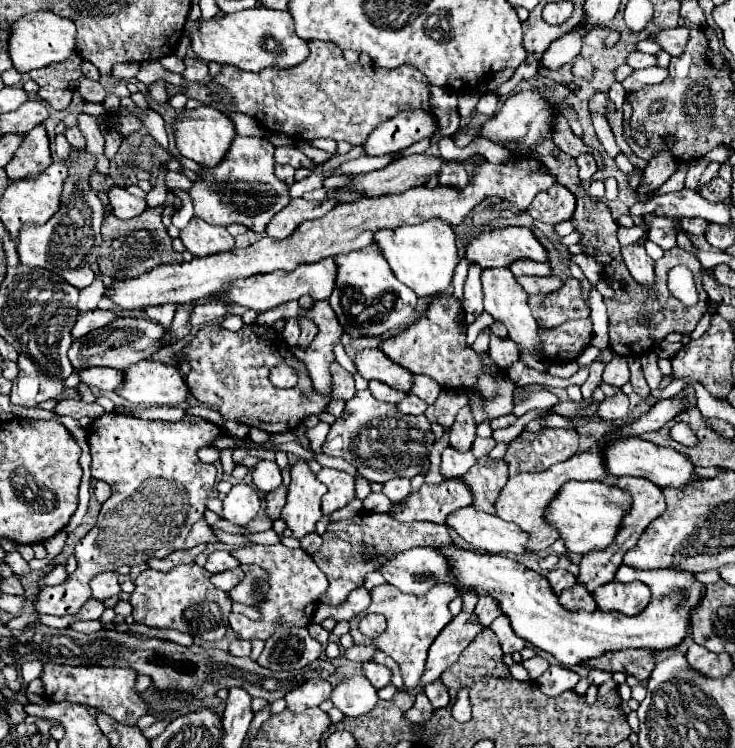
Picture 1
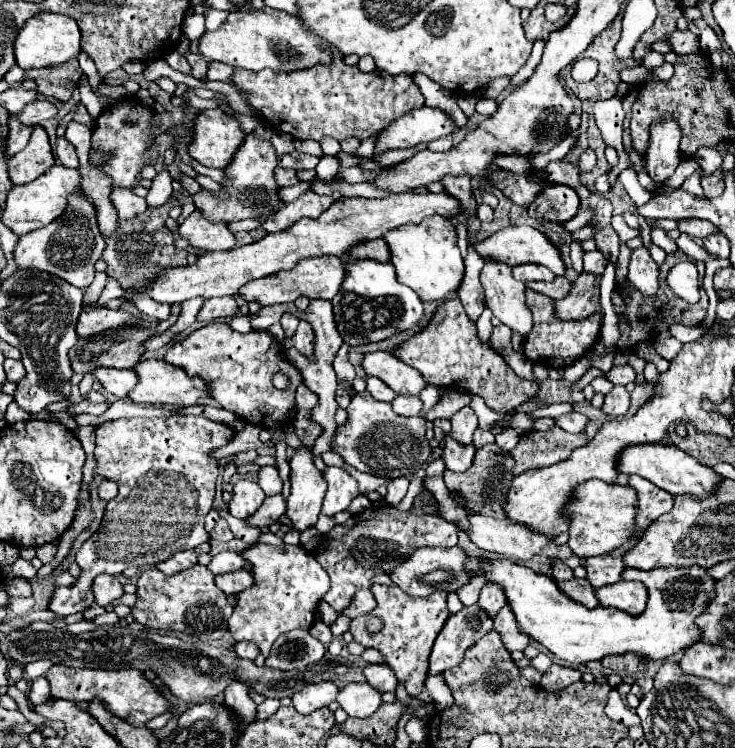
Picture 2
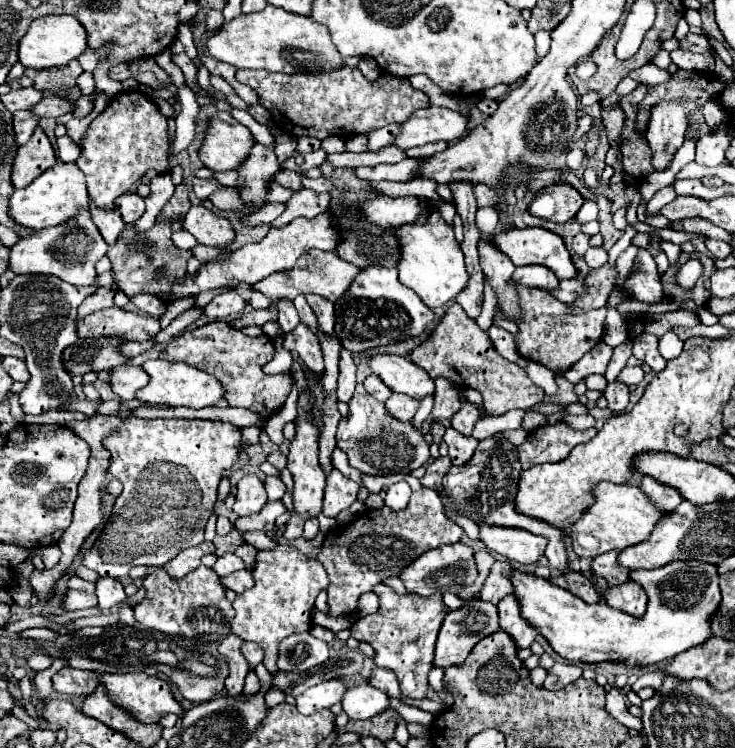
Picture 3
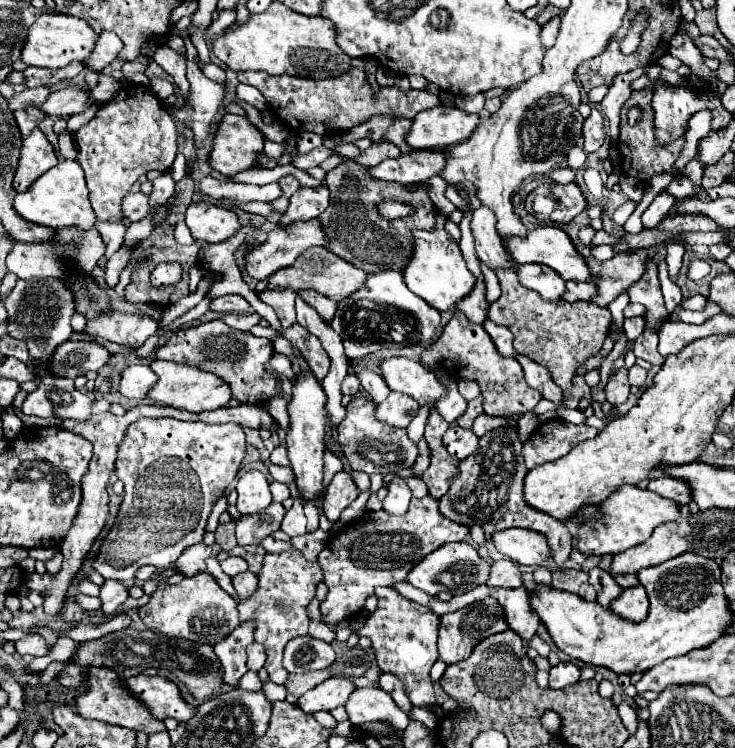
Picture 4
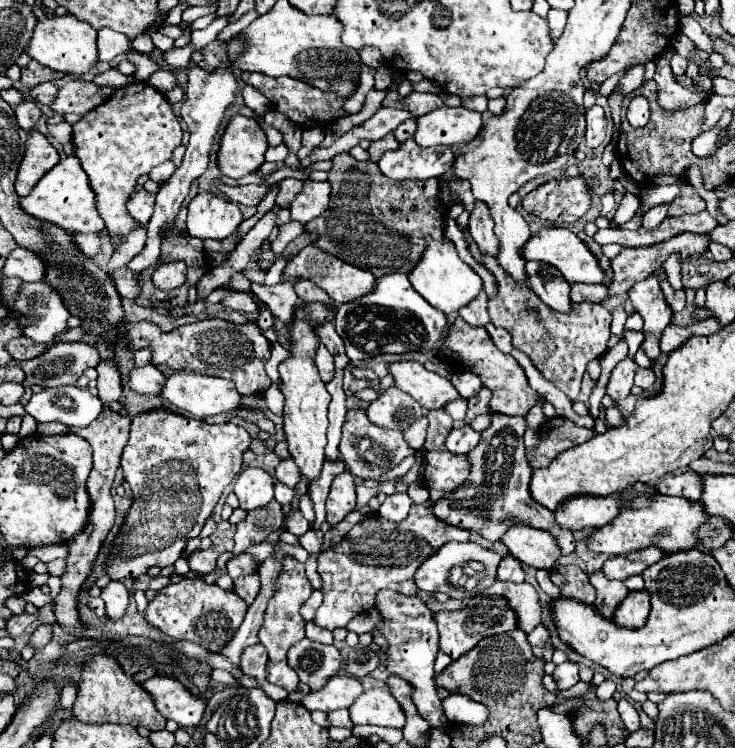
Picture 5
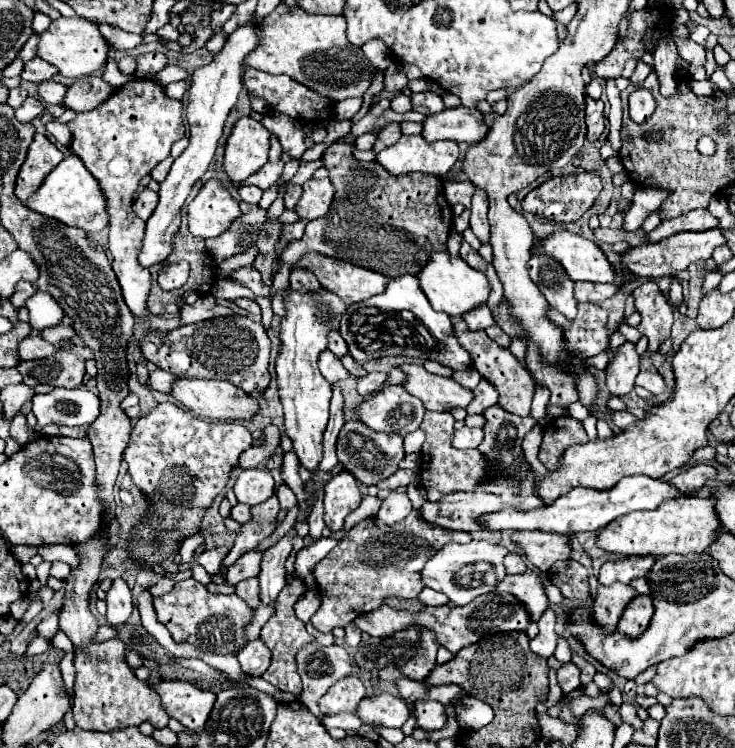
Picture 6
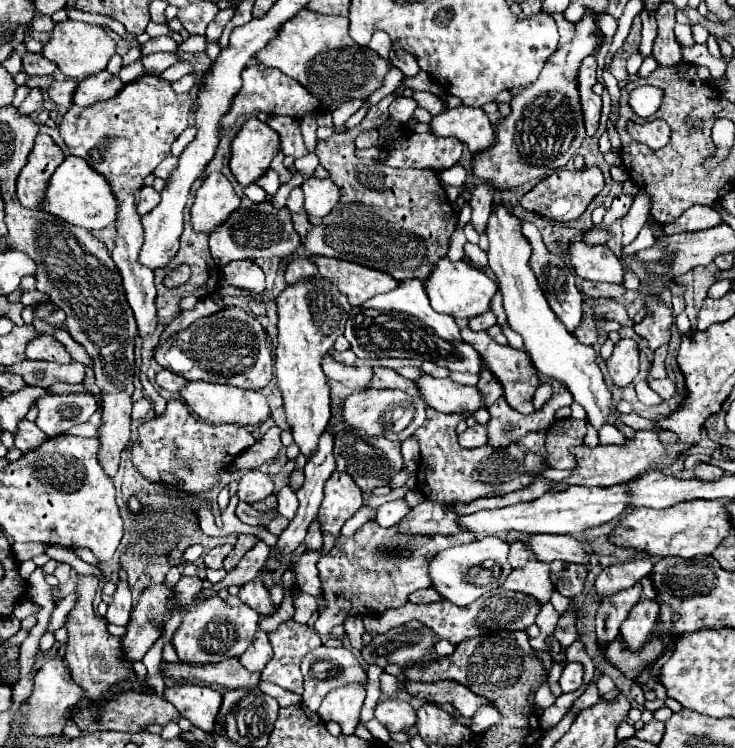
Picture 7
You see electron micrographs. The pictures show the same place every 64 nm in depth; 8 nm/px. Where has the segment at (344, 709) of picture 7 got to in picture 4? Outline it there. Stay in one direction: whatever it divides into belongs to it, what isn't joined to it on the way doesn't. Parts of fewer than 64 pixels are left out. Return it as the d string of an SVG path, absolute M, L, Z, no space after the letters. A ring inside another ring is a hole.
M328 678L326 682L318 684L316 688L308 690L304 696L298 698L298 708L306 714L314 714L320 710L334 710L336 706L344 706L348 696L352 694L354 684L348 678Z

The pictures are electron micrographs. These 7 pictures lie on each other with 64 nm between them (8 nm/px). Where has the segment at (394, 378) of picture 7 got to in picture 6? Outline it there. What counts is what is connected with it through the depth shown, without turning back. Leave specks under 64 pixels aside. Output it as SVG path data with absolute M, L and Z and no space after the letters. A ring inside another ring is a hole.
M370 372L368 376L364 376L364 378L360 378L358 382L356 382L356 390L358 390L358 394L368 394L368 392L374 392L376 388L380 388L384 382L386 382L386 378L388 378L388 374L382 374L382 372Z

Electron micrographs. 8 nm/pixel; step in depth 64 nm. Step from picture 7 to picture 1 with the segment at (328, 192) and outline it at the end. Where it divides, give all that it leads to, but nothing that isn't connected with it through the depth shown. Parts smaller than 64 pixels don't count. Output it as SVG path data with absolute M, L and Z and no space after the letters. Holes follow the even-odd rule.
M294 198L286 208L282 208L268 224L266 234L274 240L284 240L292 236L292 232L304 222L324 216L332 208L332 200L326 202L308 202L304 198Z

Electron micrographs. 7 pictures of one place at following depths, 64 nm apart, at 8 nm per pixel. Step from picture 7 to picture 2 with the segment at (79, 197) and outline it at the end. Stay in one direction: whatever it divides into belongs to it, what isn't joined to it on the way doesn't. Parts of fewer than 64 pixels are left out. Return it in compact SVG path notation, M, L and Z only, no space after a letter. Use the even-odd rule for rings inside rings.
M54 164L50 170L46 170L34 182L28 182L28 184L22 184L22 186L12 186L10 192L8 192L8 198L6 198L2 222L18 236L50 224L52 220L56 220L60 216L60 212L64 212L64 208L68 206L66 196L80 186L80 180L82 178L80 178L78 170L66 168L62 164Z

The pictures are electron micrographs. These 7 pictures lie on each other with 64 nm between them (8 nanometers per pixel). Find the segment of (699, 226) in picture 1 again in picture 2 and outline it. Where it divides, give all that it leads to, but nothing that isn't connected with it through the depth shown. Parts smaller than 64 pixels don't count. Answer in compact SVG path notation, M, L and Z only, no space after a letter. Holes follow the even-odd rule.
M680 220L678 230L686 232L692 238L706 238L712 232L718 232L716 226L712 226L708 220Z

